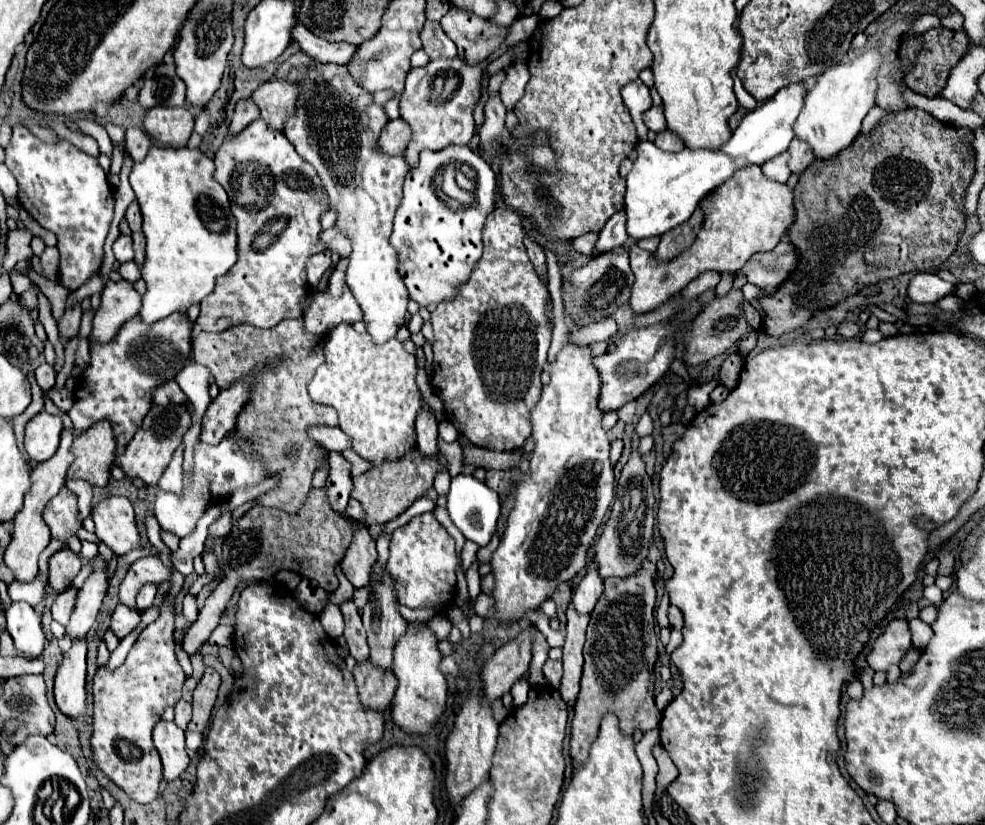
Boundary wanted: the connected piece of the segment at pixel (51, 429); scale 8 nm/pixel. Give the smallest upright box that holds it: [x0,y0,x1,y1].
[24,411,62,461]

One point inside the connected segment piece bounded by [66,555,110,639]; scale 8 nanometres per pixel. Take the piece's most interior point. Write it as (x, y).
(90, 595)

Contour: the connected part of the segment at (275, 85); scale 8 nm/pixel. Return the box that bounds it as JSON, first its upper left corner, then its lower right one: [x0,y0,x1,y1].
[252,77,300,131]

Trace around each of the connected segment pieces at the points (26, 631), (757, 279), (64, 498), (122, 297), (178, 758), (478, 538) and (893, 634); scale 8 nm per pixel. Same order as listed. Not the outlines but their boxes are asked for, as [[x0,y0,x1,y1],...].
[[6,601,46,659],[740,239,796,293],[42,487,82,543],[92,279,142,343],[154,721,190,781],[446,475,500,547],[868,619,912,671]]

